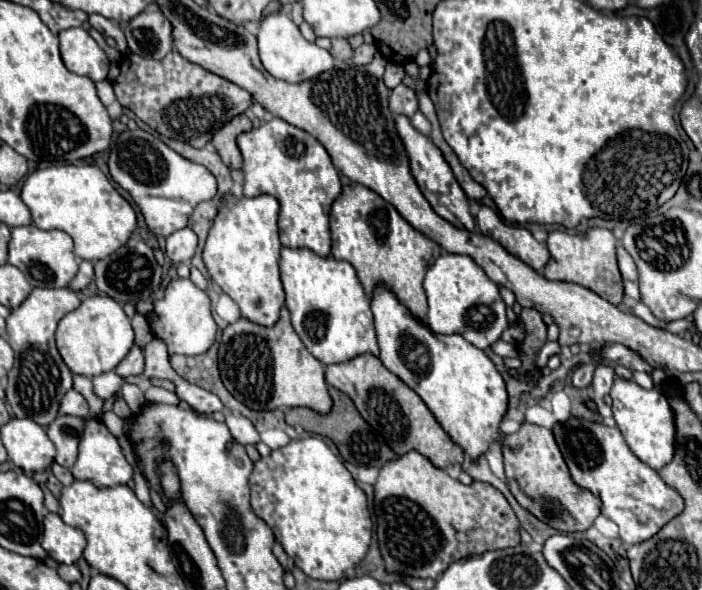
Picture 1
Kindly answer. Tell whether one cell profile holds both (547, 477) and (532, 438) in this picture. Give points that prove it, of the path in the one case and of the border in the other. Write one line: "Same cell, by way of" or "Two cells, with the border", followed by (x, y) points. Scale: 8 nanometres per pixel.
Same cell, by way of (543, 457)

